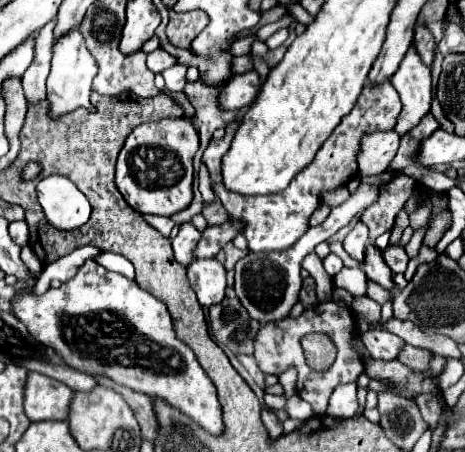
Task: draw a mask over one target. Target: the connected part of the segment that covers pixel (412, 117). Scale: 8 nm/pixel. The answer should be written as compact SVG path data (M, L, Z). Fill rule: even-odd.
M409 48L403 64L399 66L399 72L395 72L391 78L391 84L403 104L394 130L403 136L415 128L431 110L431 70L419 60L415 48Z

